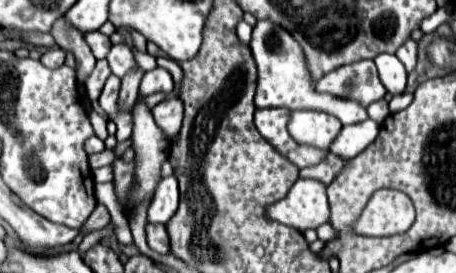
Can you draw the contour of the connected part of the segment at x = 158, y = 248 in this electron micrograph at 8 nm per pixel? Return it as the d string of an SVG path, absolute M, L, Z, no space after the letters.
M148 223L146 225L146 241L148 241L148 247L156 253L166 255L170 249L170 241L168 241L168 233L166 233L164 225Z

